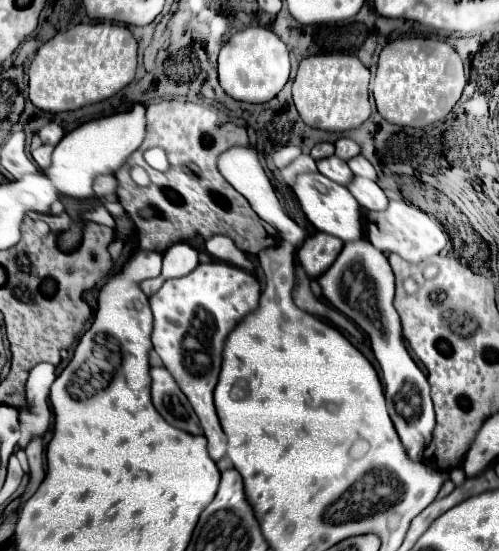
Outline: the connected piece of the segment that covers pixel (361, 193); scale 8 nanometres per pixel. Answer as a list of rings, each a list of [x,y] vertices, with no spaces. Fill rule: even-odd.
[[[354,177],[348,183],[348,191],[356,197],[356,201],[368,209],[368,211],[382,211],[388,205],[388,197],[384,195],[384,191],[370,179],[364,177]]]

